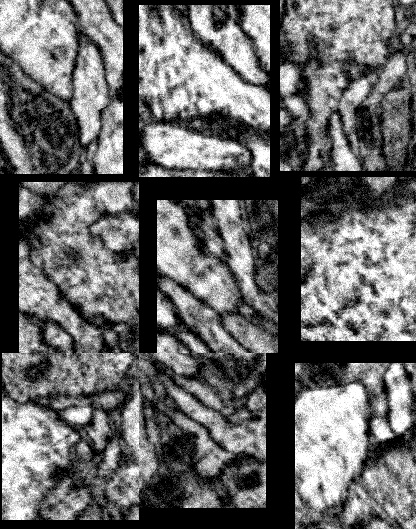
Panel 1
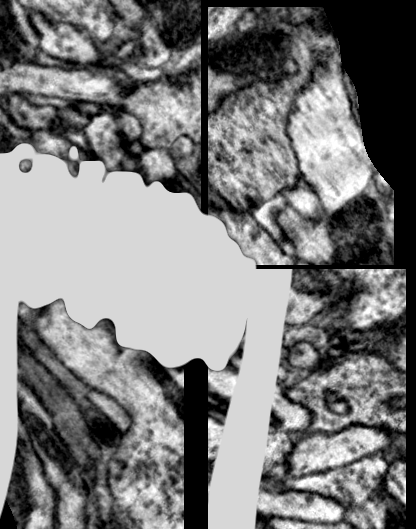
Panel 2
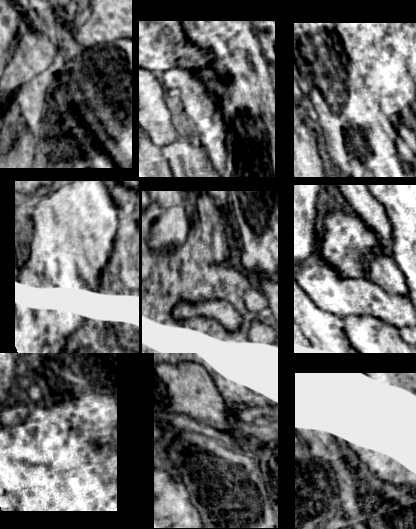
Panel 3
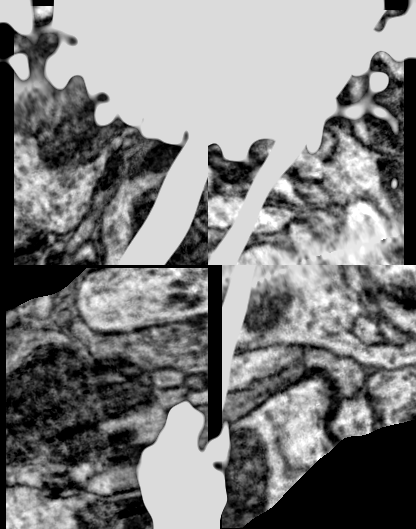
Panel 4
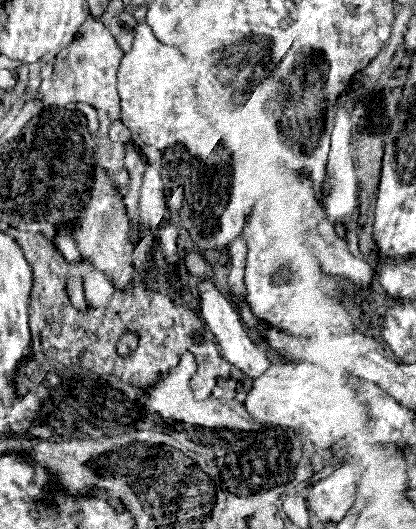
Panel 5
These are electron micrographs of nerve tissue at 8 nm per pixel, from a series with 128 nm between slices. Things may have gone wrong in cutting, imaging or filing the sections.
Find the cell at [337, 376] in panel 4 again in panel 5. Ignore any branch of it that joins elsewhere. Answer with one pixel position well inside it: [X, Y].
[334, 253]

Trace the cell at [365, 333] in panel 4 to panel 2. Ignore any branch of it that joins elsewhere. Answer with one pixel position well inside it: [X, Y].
[311, 507]

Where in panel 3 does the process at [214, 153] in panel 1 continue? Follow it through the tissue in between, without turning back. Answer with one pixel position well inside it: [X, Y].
[333, 293]

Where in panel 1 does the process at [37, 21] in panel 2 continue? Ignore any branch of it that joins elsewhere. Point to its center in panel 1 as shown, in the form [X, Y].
[54, 335]

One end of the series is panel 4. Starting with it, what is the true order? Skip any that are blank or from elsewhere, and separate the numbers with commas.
4, 5, 3, 2, 1

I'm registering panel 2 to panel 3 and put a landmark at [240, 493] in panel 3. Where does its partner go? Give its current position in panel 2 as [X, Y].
[297, 283]

